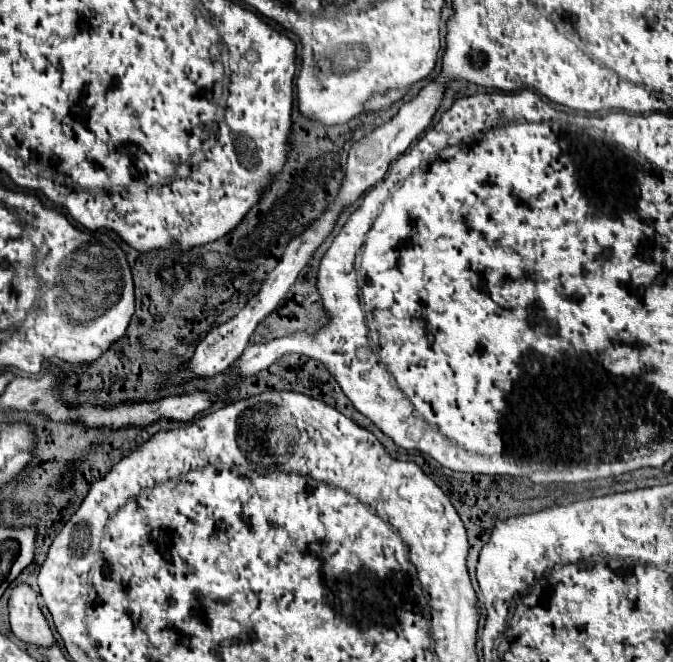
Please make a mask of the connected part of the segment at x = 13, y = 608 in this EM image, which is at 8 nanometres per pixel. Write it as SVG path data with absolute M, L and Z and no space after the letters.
M21 582L11 590L9 622L13 634L29 646L51 646L55 642L51 628L39 610L37 594L27 582Z

